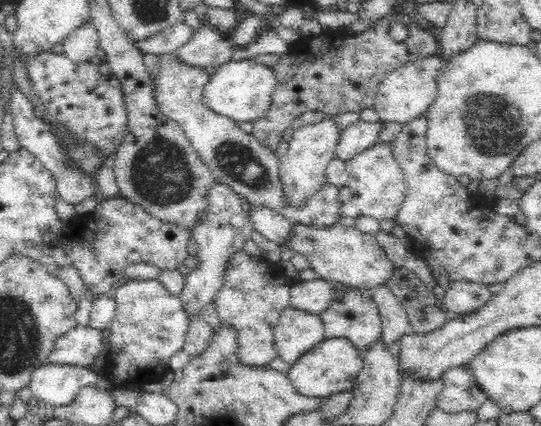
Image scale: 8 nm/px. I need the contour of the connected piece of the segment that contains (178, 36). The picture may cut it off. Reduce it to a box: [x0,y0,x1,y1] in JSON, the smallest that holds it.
[134,21,195,55]

